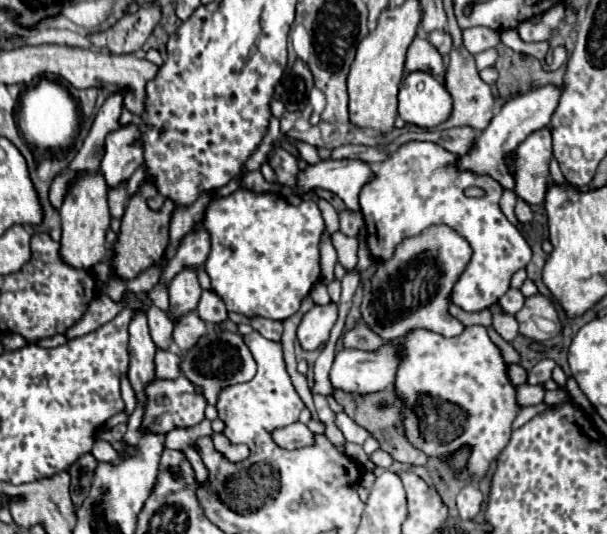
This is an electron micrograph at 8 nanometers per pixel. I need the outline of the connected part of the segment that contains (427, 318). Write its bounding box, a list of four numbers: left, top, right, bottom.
[361,226,471,340]

